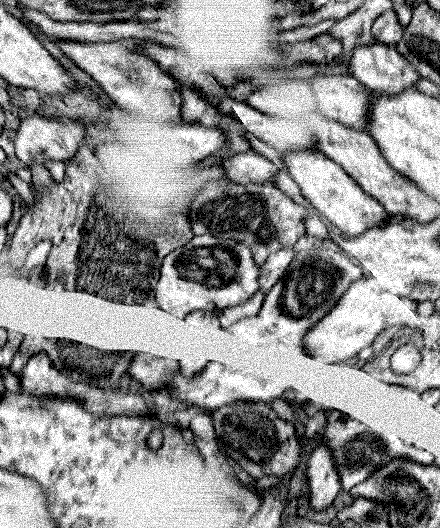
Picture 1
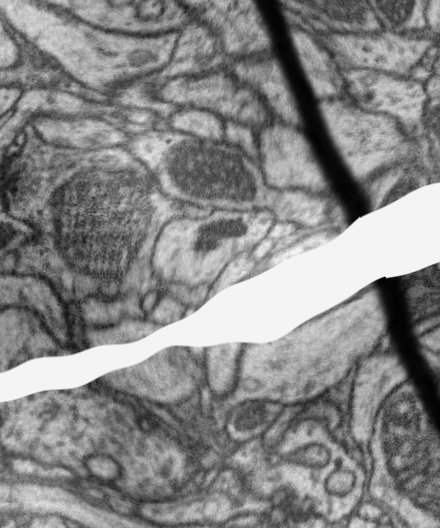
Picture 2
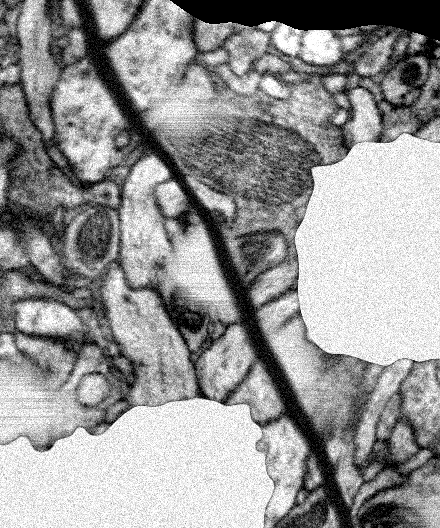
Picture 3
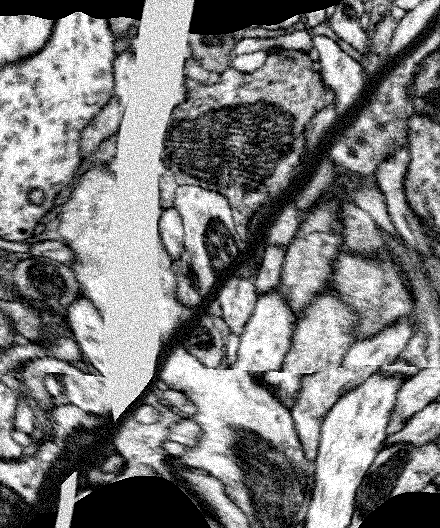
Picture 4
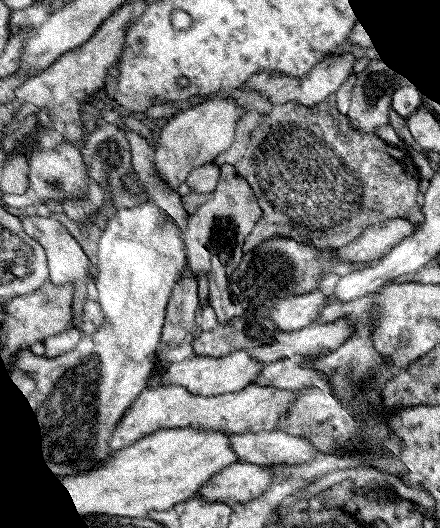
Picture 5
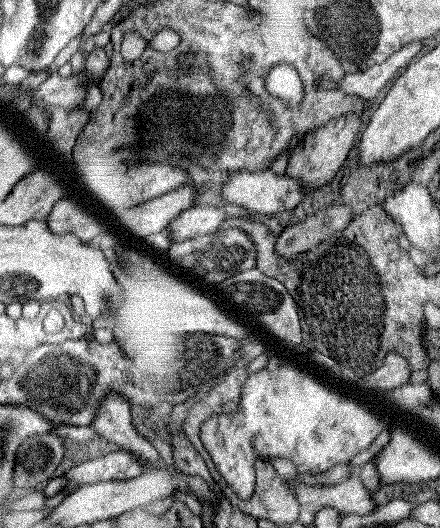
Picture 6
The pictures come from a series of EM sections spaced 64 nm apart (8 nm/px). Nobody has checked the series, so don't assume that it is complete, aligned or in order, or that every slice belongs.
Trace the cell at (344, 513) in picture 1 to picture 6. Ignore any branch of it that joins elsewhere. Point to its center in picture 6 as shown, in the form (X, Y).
(35, 462)

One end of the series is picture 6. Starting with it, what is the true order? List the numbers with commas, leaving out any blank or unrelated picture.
6, 1, 3, 4, 5, 2

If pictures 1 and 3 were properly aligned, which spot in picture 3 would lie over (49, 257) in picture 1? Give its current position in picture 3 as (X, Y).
(258, 92)

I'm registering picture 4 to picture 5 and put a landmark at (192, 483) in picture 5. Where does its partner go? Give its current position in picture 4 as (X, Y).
(386, 412)

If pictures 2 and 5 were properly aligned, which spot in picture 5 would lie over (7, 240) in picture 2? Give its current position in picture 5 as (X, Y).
(358, 112)

